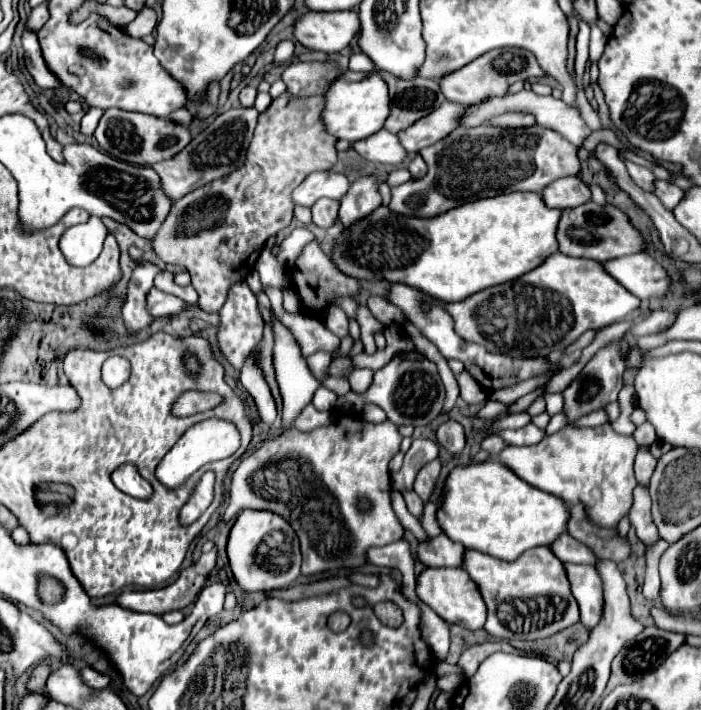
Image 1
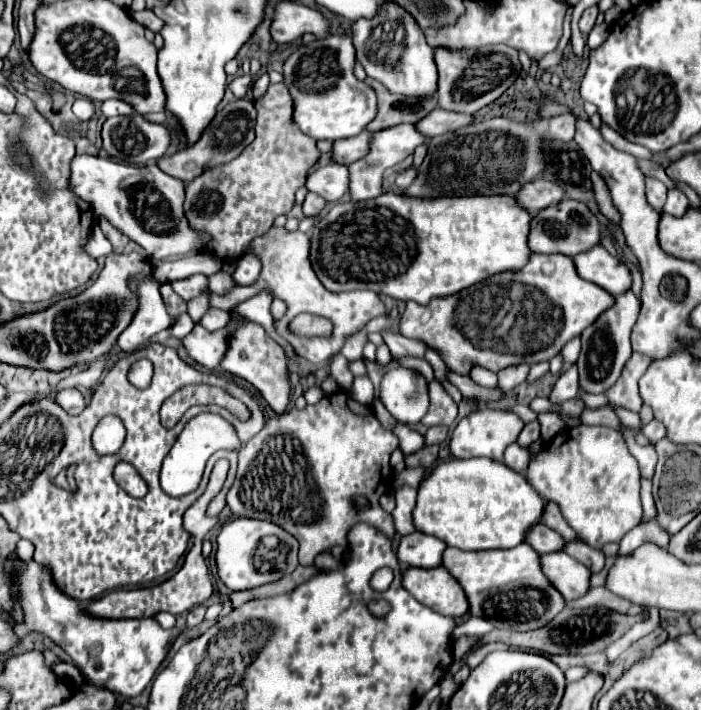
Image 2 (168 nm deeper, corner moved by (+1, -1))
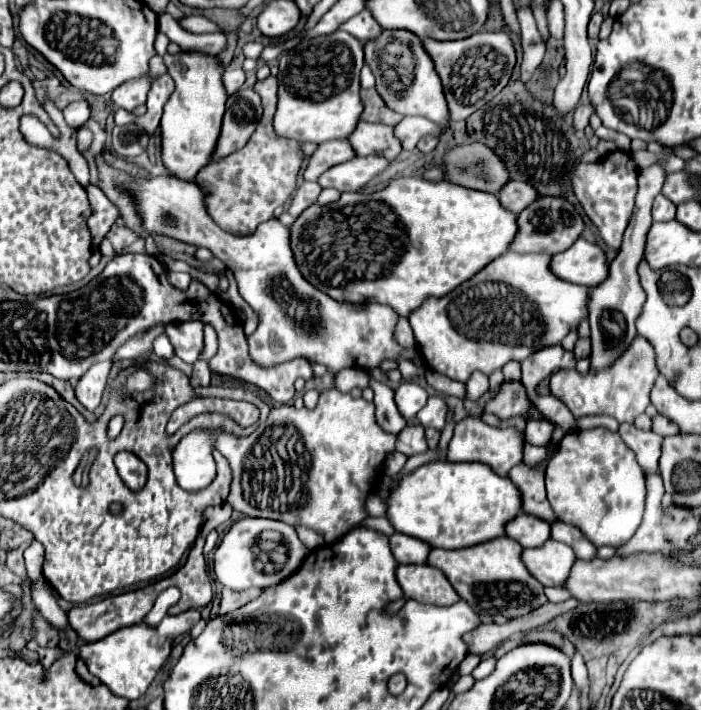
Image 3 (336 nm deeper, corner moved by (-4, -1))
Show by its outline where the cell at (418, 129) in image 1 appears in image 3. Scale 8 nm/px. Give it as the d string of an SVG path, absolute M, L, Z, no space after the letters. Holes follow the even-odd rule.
M359 123L351 139L347 139L357 155L371 155L383 153L393 159L395 153L401 153L401 143L395 141L393 127L379 125L379 123Z

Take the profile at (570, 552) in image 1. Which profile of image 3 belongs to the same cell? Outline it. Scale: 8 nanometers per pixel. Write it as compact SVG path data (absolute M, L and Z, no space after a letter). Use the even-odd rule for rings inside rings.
M521 513L507 523L507 537L515 539L521 547L541 547L551 537L551 527L539 517Z

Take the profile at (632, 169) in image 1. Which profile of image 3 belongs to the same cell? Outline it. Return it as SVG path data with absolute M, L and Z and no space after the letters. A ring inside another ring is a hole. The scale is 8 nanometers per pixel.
M663 195L655 197L655 201L653 201L653 221L673 221L673 219L675 219L675 205Z

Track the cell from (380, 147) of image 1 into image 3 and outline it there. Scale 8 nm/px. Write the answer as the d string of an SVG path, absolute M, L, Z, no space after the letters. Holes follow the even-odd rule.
M327 141L323 145L317 145L315 153L309 157L309 163L305 167L303 177L307 181L317 181L317 177L327 171L333 165L339 165L343 161L349 161L351 157L355 157L355 151L351 149L351 145L347 145L349 141Z

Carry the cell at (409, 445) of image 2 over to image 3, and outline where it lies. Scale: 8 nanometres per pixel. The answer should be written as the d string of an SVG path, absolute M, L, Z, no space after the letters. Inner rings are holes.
M371 379L371 389L375 391L375 417L377 417L377 423L389 431L389 433L399 433L407 421L401 417L401 413L397 411L397 405L393 401L393 389L383 385L383 383L377 383Z

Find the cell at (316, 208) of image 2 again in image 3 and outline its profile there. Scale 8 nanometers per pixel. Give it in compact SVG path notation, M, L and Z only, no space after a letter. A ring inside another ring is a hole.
M303 181L303 183L297 187L297 191L295 191L295 195L293 195L291 205L289 205L287 211L289 211L293 217L299 217L311 203L317 201L319 193L321 193L321 187L319 187L317 183Z

